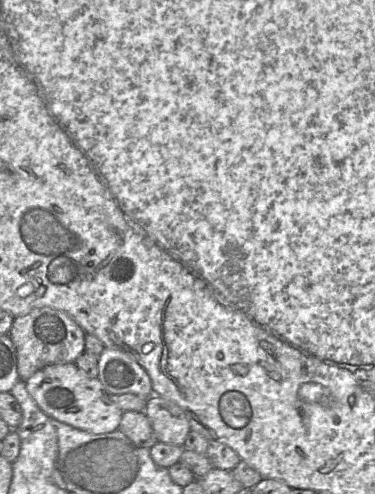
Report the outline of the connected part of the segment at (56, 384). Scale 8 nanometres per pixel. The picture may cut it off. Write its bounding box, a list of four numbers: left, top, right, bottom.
[27,363,123,434]

